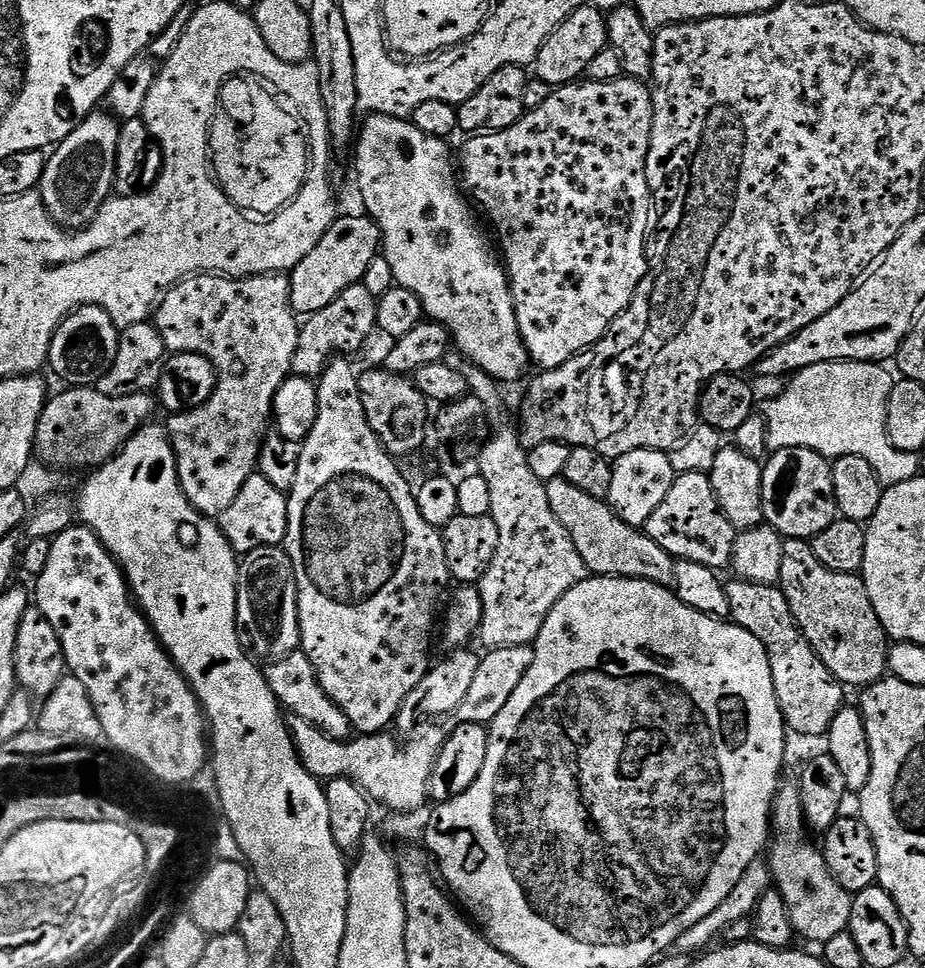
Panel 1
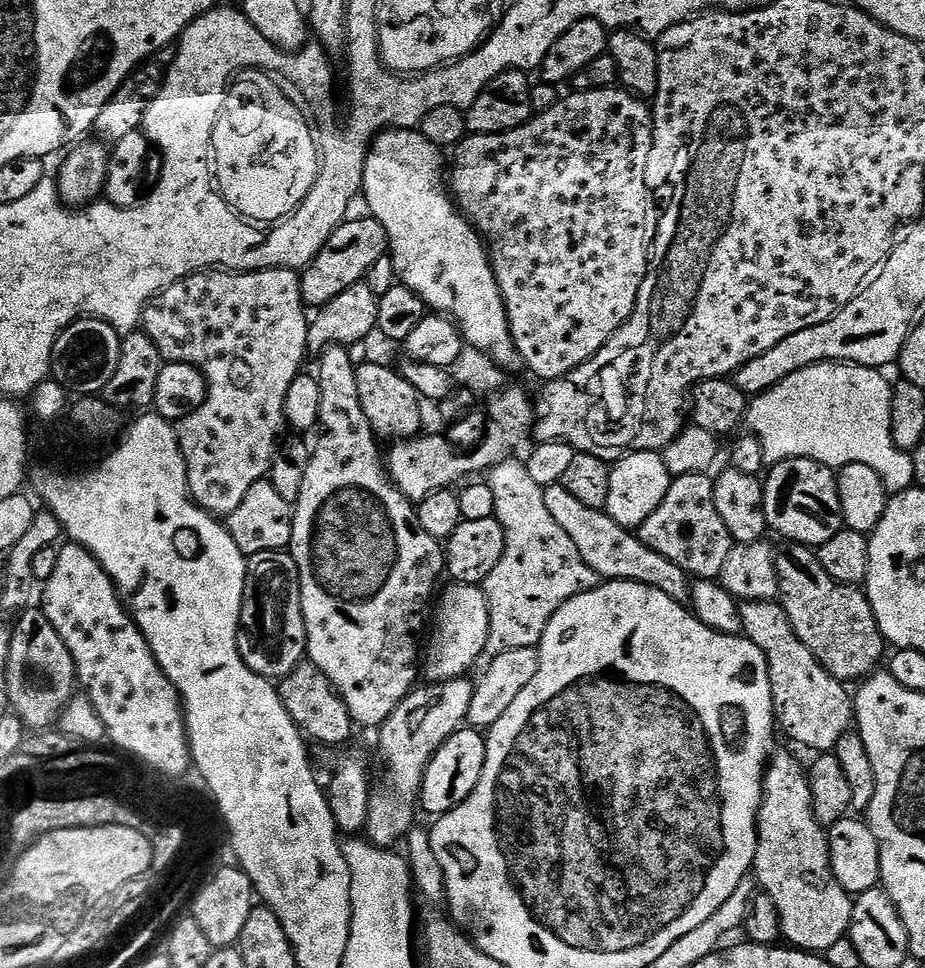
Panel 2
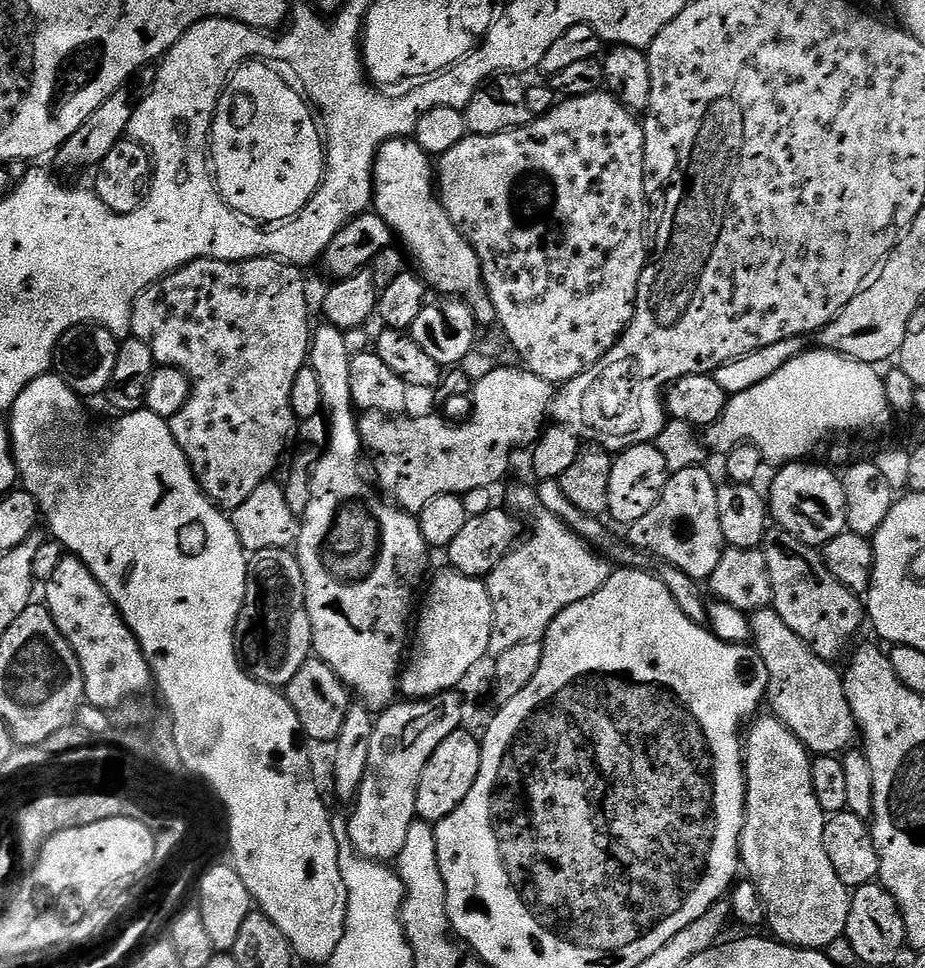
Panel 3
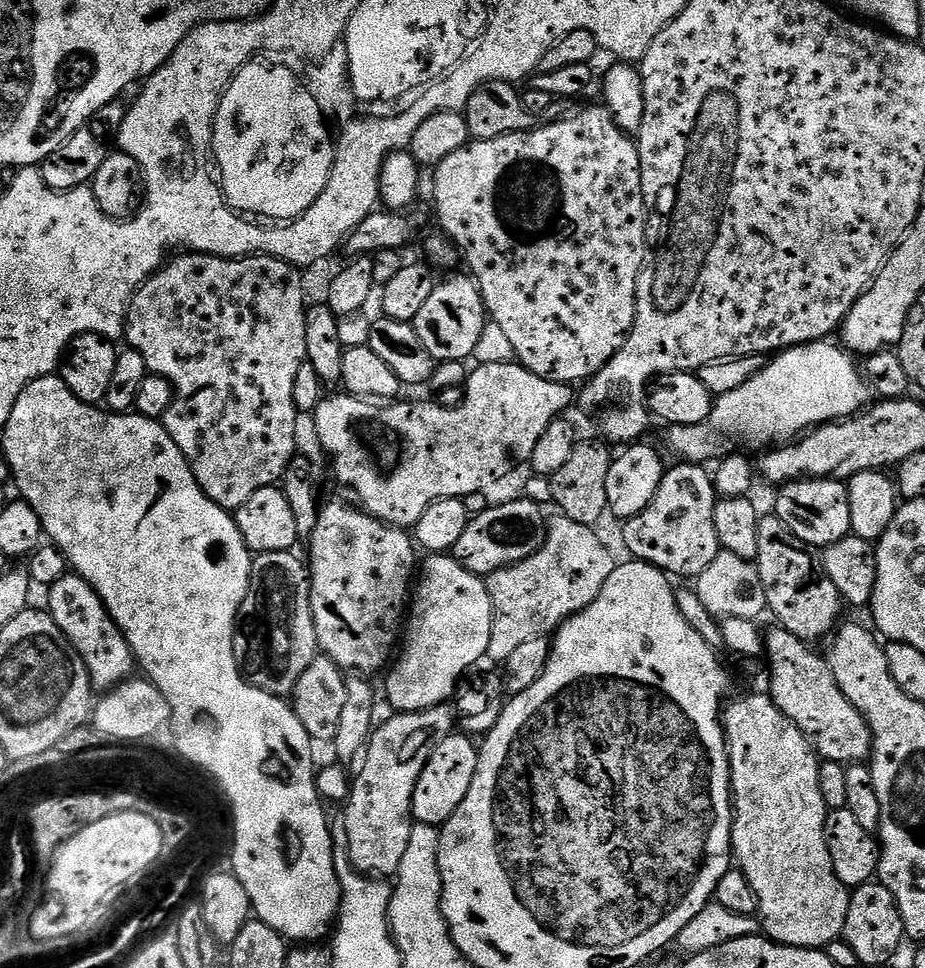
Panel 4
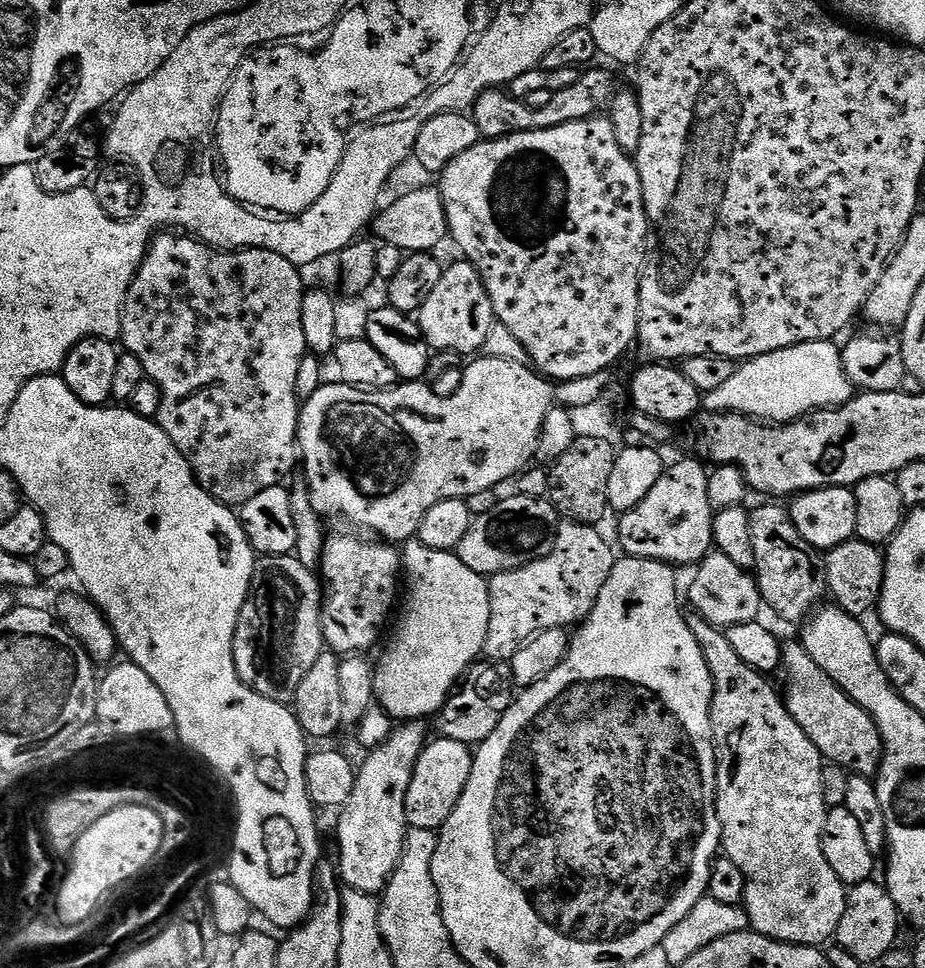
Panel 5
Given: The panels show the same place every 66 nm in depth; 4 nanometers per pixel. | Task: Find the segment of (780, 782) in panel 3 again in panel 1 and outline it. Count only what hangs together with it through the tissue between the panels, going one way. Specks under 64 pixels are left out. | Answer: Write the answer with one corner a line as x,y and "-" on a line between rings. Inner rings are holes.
784,786
776,793
772,802
770,832
774,839
771,841
766,863
771,872
771,883
775,891
780,892
790,914
793,933
799,939
801,936
804,940
813,940
816,946
822,946
830,938
848,931
853,893
834,882
824,861
823,851
808,841
809,833
804,822
799,787

